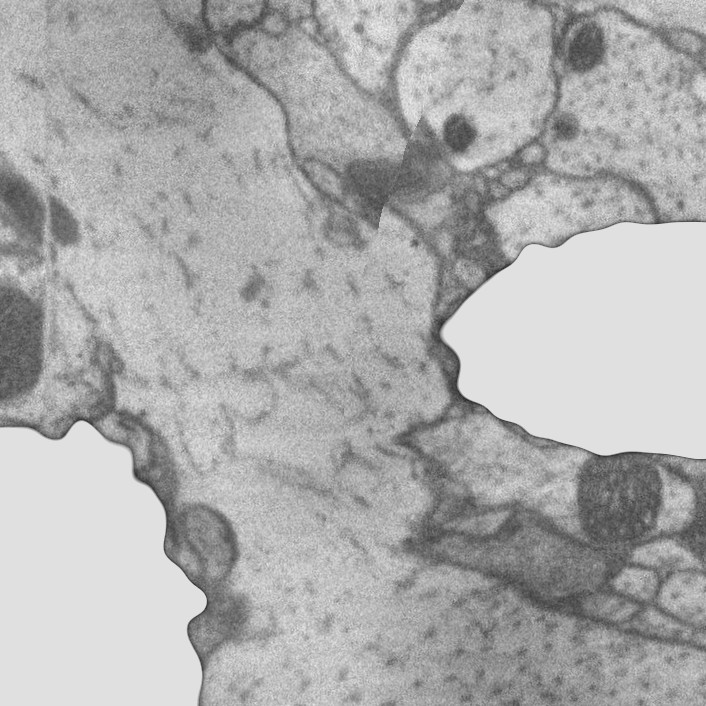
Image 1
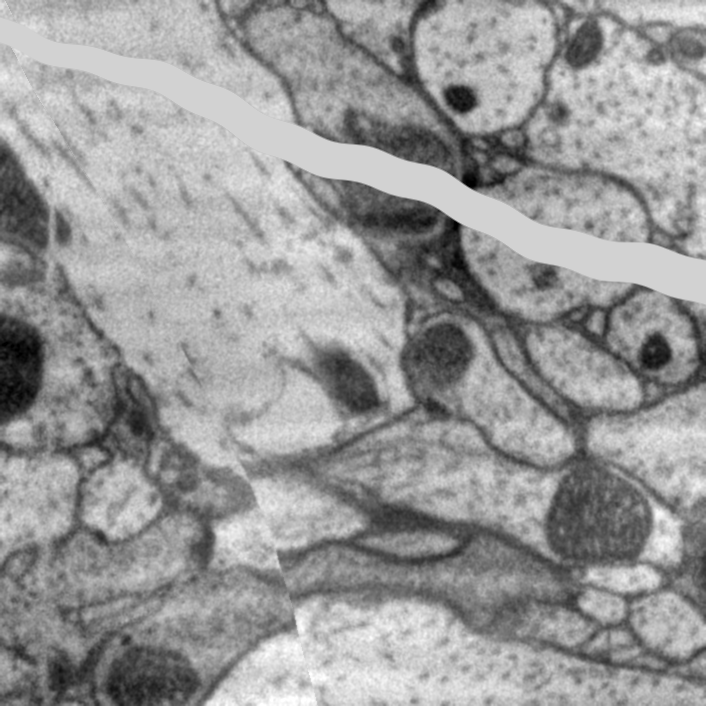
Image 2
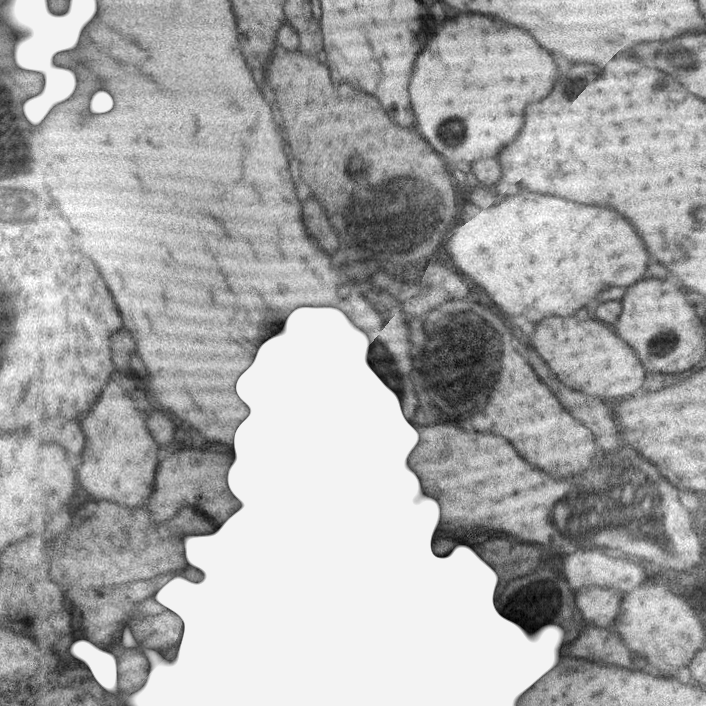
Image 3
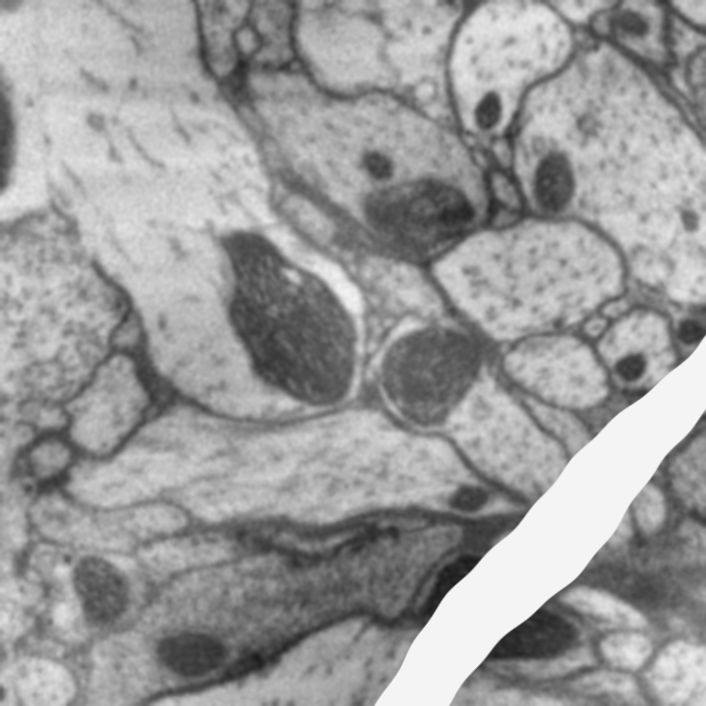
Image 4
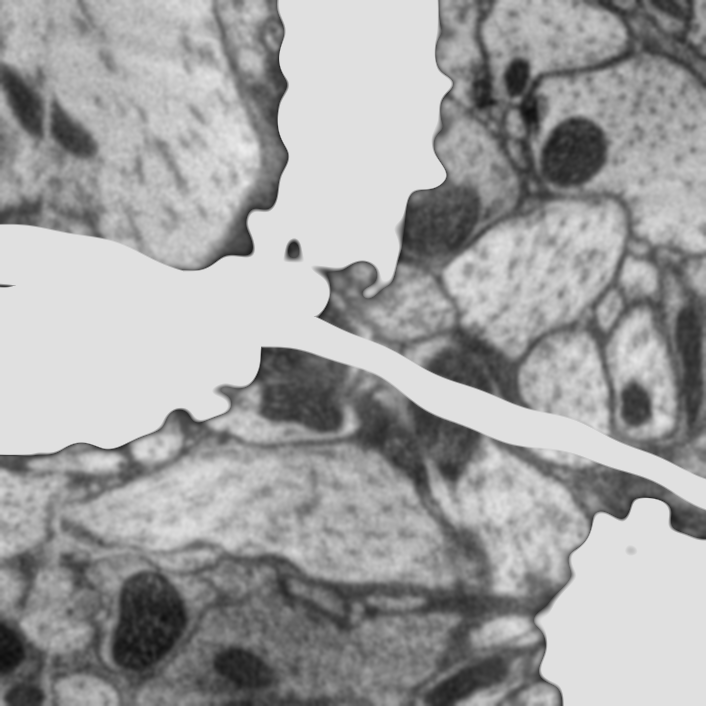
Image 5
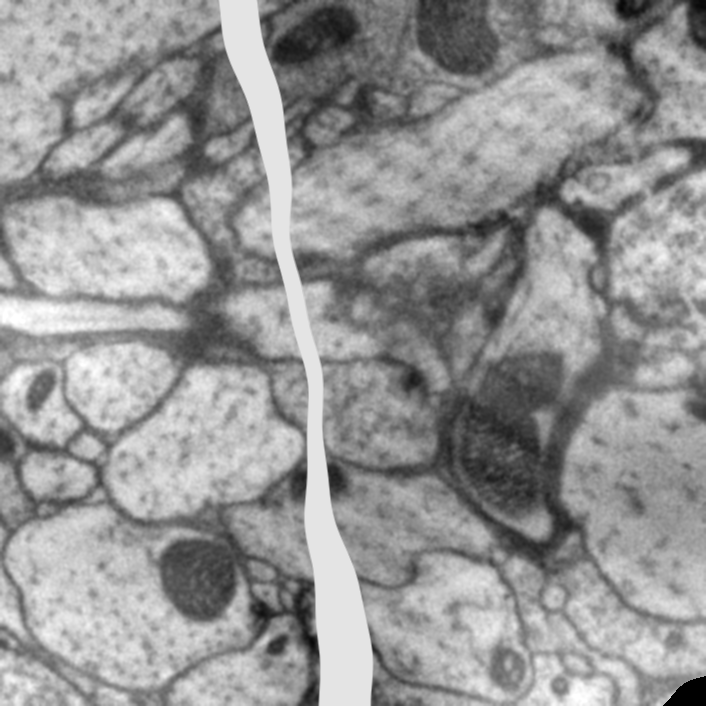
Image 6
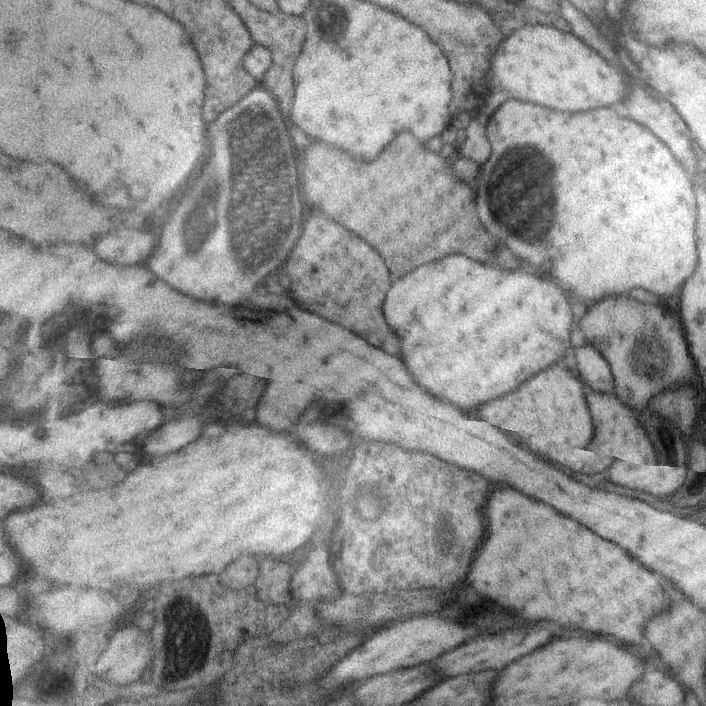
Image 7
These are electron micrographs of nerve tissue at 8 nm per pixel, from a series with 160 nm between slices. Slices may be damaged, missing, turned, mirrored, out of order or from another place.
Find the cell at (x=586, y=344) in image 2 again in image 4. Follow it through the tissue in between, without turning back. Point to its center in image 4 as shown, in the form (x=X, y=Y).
(x=556, y=365)

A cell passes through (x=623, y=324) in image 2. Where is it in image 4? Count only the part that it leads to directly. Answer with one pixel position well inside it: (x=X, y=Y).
(x=636, y=344)

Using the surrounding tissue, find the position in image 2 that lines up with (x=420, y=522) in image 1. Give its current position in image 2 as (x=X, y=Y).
(x=409, y=529)

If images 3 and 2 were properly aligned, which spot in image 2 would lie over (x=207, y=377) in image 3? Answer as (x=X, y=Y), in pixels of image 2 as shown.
(x=208, y=369)

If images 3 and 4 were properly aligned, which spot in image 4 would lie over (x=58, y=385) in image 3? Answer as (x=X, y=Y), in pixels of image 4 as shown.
(x=42, y=376)

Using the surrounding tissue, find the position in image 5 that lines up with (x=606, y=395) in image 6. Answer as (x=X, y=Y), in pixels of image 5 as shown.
(x=161, y=216)

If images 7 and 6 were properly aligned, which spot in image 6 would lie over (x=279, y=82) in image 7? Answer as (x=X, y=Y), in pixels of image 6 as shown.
(x=522, y=580)

